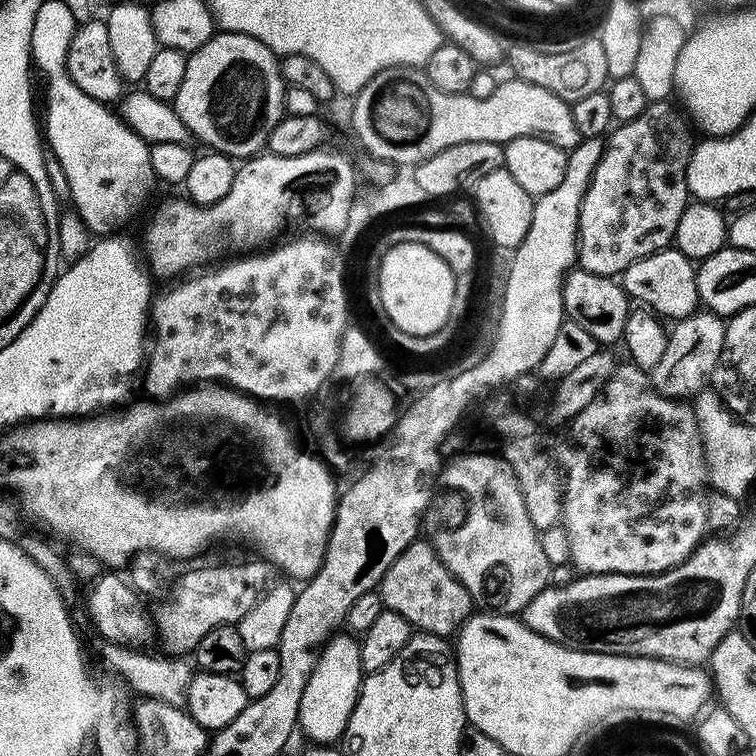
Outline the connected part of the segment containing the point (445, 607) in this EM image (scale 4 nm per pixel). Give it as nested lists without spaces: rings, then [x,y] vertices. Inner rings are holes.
[[[418,538],[391,564],[378,585],[380,599],[387,611],[398,613],[410,621],[419,631],[433,633],[441,638],[453,637],[461,625],[473,613],[472,596],[456,578],[450,574],[448,568],[440,560],[435,548],[424,538]]]

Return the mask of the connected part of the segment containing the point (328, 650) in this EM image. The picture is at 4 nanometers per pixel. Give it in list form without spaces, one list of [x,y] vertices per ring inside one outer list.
[[[333,635],[320,649],[314,670],[306,682],[306,688],[302,690],[298,728],[320,746],[335,745],[343,737],[356,705],[356,695],[360,693],[360,645],[351,635],[339,635]]]

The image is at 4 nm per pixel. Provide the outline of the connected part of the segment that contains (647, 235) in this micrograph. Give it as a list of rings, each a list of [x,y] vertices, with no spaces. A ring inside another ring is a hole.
[[[672,102],[649,103],[638,118],[625,124],[617,123],[607,133],[604,152],[582,198],[578,214],[576,259],[579,267],[590,274],[619,277],[626,266],[638,262],[638,258],[660,252],[675,241],[678,222],[690,203],[686,170],[694,147],[693,129],[685,113],[677,108]]]

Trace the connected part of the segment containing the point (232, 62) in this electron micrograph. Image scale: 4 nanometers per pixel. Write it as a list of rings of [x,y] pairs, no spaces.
[[[220,30],[210,37],[206,46],[188,56],[186,78],[182,78],[174,107],[191,135],[205,144],[205,149],[233,158],[251,158],[265,151],[274,126],[278,126],[278,122],[286,115],[285,89],[277,53],[258,42],[258,38]]]

